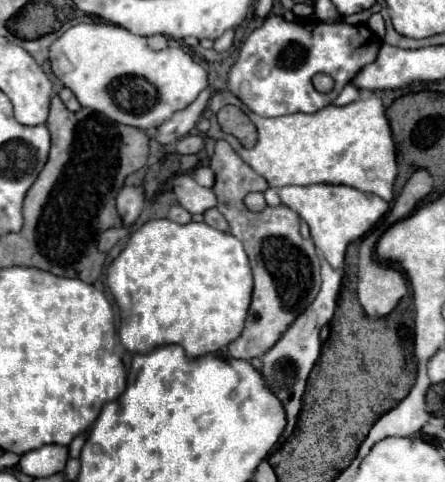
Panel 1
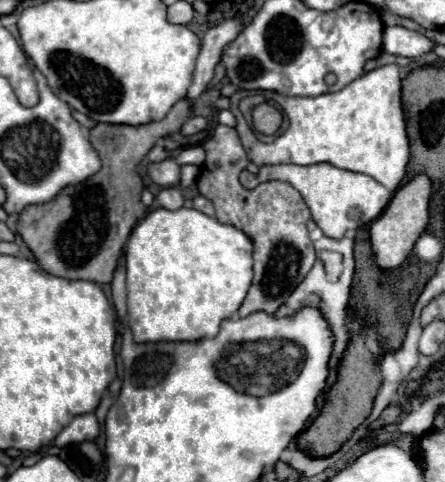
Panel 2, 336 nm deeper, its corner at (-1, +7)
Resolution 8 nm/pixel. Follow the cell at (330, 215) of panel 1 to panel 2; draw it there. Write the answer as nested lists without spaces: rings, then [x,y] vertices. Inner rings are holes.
[[[280,164],[280,166],[260,168],[258,176],[250,176],[248,172],[242,174],[242,184],[248,190],[252,190],[260,182],[268,182],[268,180],[280,180],[280,182],[292,184],[302,194],[306,206],[312,212],[314,222],[322,228],[322,232],[328,238],[334,238],[334,240],[344,238],[348,230],[362,228],[366,224],[370,224],[372,220],[376,220],[376,216],[380,216],[380,212],[386,208],[388,200],[392,198],[392,192],[386,190],[374,178],[370,178],[366,174],[356,174],[350,170],[340,170],[332,164],[312,164],[312,166]]]

